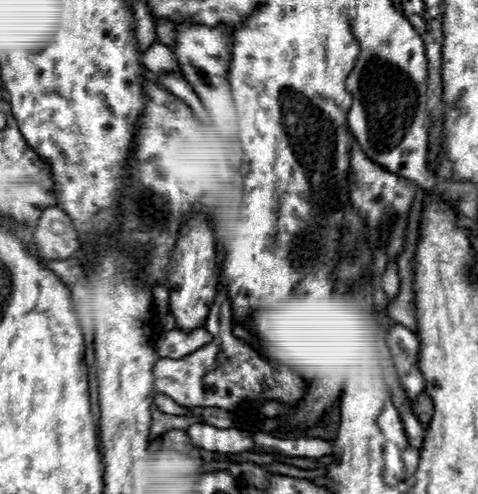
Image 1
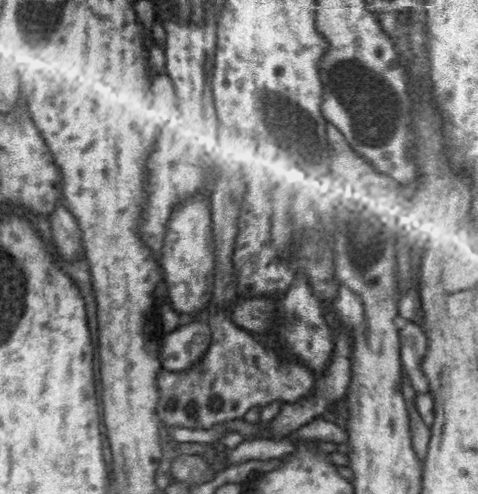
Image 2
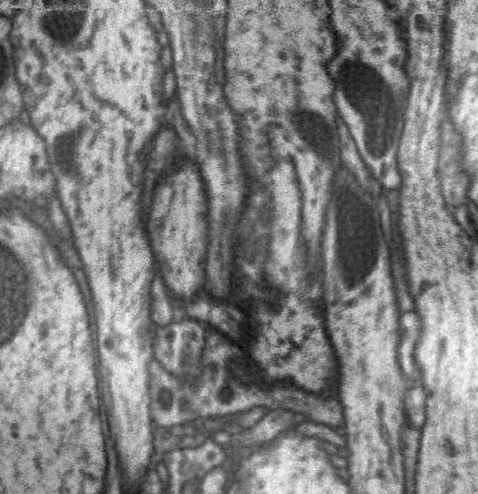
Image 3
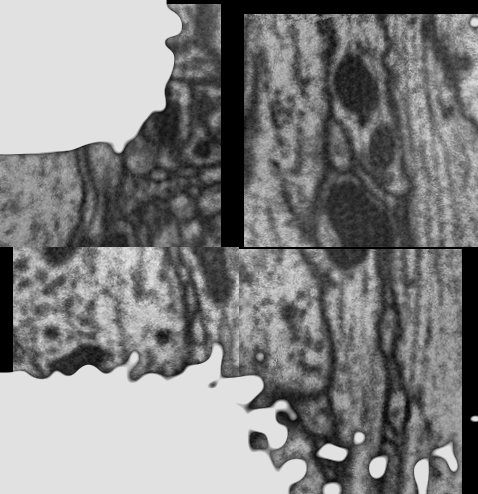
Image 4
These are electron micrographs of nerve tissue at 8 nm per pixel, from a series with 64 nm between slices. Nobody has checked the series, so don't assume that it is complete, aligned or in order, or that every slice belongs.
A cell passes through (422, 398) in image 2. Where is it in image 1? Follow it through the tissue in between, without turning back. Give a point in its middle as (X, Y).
(423, 411)

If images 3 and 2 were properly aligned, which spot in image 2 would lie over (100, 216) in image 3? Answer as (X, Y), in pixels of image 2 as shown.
(106, 219)

